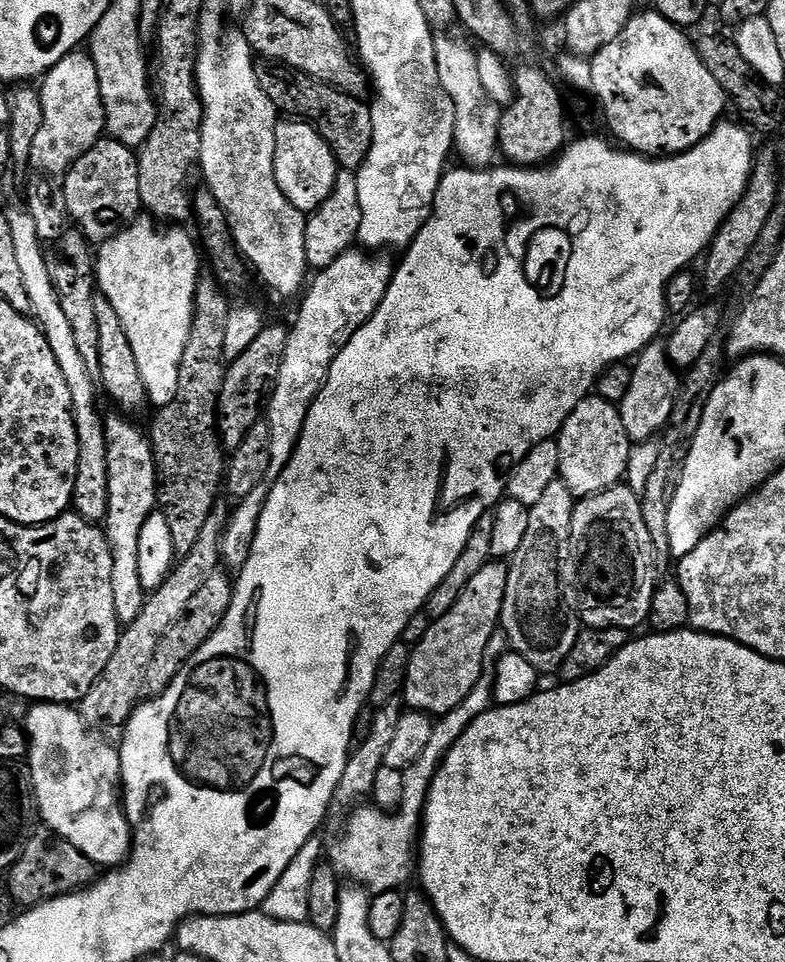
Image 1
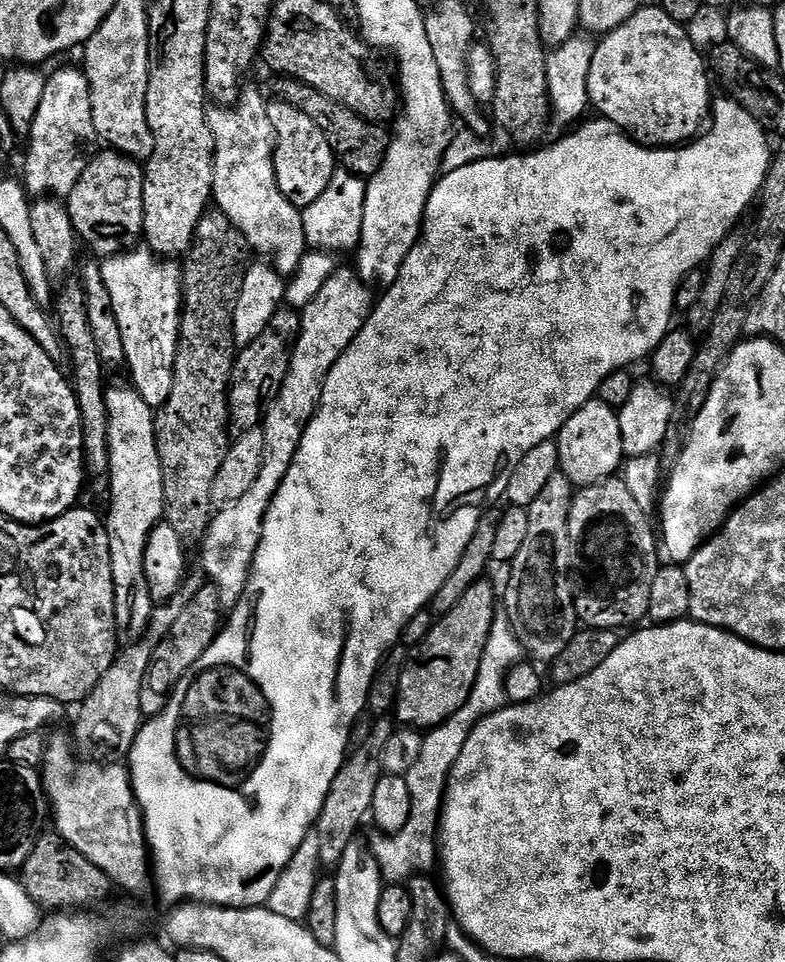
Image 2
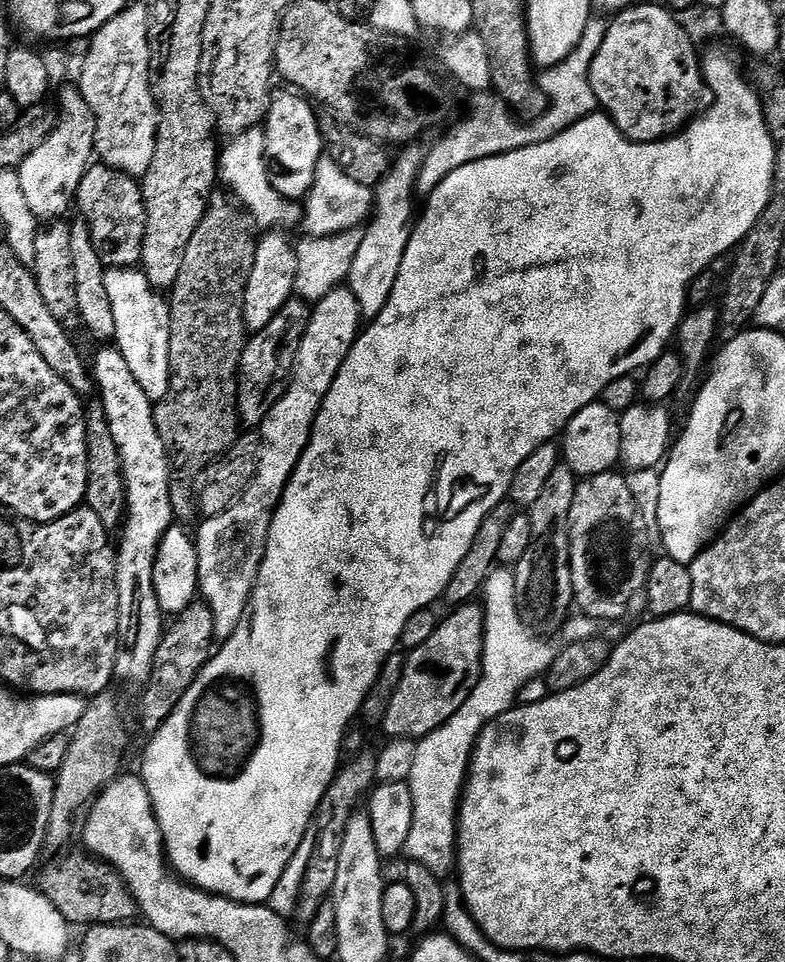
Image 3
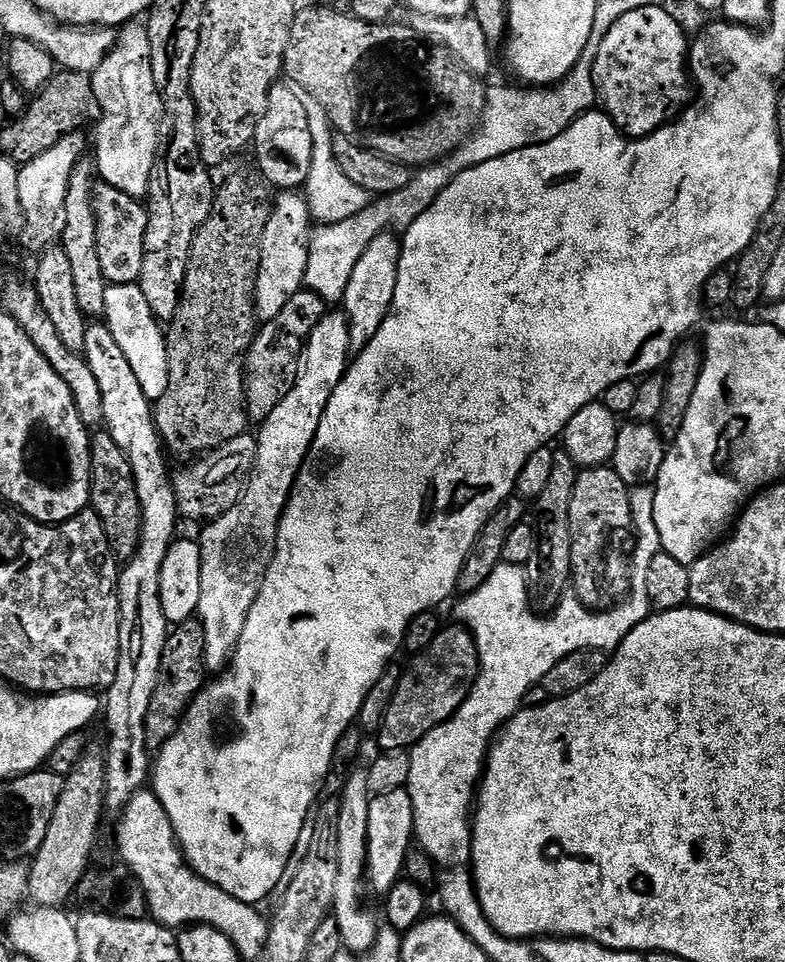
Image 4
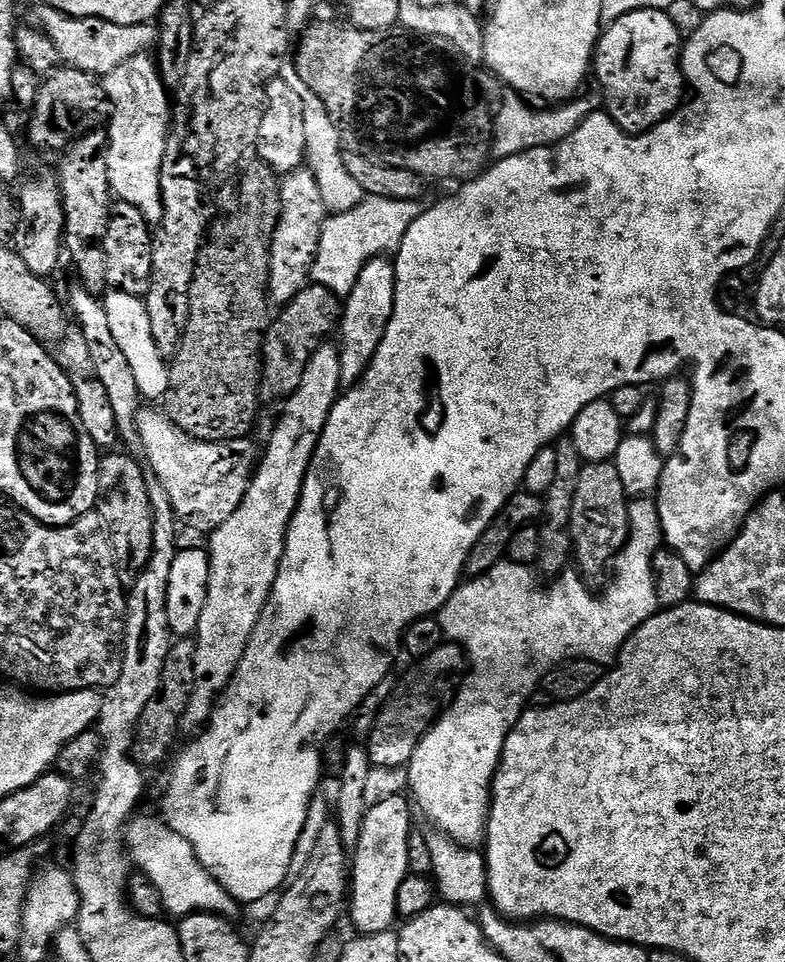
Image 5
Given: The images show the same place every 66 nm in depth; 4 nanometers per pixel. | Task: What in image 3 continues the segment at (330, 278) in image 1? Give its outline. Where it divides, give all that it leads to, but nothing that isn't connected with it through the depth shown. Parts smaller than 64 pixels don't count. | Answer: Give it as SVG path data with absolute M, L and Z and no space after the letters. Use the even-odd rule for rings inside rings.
M346 286L330 290L326 298L311 305L310 322L298 346L292 367L292 381L286 394L266 414L258 429L260 454L256 457L256 472L244 493L222 514L199 521L200 529L194 532L198 554L199 595L208 604L216 640L223 642L234 634L238 622L248 605L256 585L258 570L266 554L268 531L282 494L312 437L312 427L318 410L338 374L346 354L354 346L362 331L362 313L354 294Z

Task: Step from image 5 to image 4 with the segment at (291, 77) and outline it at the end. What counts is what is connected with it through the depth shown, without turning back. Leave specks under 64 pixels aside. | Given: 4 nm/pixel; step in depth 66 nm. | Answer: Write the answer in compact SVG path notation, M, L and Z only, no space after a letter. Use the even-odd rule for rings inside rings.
M287 81L290 90L297 95L301 105L306 110L307 122L310 125L311 134L311 160L310 171L307 174L307 182L304 187L304 197L307 202L308 212L317 225L333 224L354 217L370 203L370 194L360 186L354 184L341 172L336 158L336 141L334 142L334 129L331 120L326 114L318 98L307 93L298 82Z

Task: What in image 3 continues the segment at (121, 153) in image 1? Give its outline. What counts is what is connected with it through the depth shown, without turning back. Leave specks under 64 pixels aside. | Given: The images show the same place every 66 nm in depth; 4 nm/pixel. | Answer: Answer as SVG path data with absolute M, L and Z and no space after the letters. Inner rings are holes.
M93 163L86 170L82 182L76 191L75 207L80 207L79 215L88 225L94 246L98 250L98 258L102 258L105 269L136 268L141 263L140 255L146 234L146 210L144 209L144 194L141 185L131 176L115 172L107 164Z

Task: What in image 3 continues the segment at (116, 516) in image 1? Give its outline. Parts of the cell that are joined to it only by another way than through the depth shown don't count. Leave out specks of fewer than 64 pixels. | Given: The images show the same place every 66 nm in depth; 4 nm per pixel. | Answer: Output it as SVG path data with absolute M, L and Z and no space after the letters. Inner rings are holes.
M104 346L96 356L94 366L94 384L98 389L98 399L103 402L106 418L110 422L110 434L114 438L114 446L120 455L120 475L124 481L124 506L126 515L119 529L120 544L115 549L116 554L116 589L118 590L118 614L120 615L120 645L116 655L115 679L129 680L132 684L143 686L147 684L152 667L154 654L160 645L160 638L166 627L165 617L158 606L158 598L154 594L153 568L156 561L158 546L168 528L173 527L174 517L170 506L170 490L174 473L168 463L168 451L164 448L162 438L158 434L154 402L146 398L146 390L138 386L138 378L130 370L126 358L122 358L119 348Z

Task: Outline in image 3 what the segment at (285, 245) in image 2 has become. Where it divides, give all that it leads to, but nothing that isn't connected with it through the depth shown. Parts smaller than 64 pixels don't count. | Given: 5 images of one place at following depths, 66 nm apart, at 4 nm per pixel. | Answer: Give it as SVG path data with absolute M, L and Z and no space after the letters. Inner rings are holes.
M257 126L255 128L247 128L240 136L233 136L227 141L228 145L223 145L222 151L218 156L218 180L225 189L230 190L231 195L235 197L241 208L248 213L249 217L254 221L255 227L260 230L280 230L292 220L292 215L297 215L298 208L293 201L288 200L282 194L278 194L278 190L274 190L274 186L268 177L268 167L266 166L266 158L264 157L264 129Z

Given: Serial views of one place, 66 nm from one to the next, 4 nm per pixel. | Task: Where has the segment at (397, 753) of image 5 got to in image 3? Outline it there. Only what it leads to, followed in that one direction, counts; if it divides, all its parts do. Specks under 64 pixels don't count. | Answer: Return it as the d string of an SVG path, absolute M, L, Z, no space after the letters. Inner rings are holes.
M469 602L451 609L448 617L441 619L434 634L422 646L409 651L404 661L404 673L398 682L398 690L390 698L384 710L382 725L385 737L394 740L419 741L420 736L431 737L441 731L445 722L454 718L458 710L470 698L474 686L478 686L480 676L484 672L484 610L479 603Z

